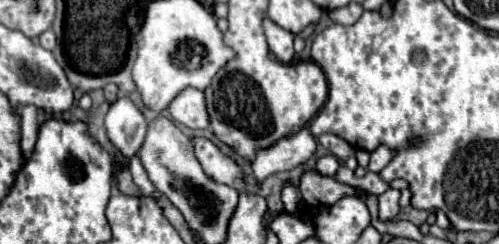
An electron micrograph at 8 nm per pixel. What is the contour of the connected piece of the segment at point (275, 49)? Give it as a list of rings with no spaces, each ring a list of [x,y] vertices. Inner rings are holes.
[[[264,19],[262,23],[262,29],[264,29],[264,37],[266,37],[266,43],[268,43],[268,51],[282,63],[290,63],[294,59],[294,47],[292,47],[292,41],[294,41],[294,35],[288,33],[286,29],[278,27],[274,21],[270,19]]]

